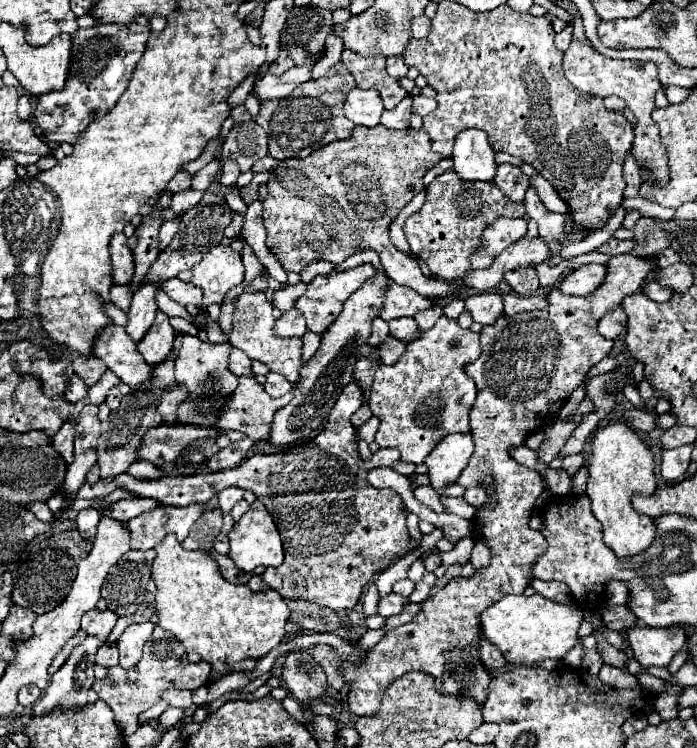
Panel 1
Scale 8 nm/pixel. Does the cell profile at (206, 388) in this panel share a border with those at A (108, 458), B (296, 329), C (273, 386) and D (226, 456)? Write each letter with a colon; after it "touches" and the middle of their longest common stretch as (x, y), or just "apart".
A: touches (174, 369)
B: apart
C: apart
D: apart

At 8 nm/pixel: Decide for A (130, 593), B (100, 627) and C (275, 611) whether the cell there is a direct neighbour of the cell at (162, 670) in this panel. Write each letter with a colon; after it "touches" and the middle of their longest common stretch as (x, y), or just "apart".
A: apart
B: apart
C: touches (184, 650)

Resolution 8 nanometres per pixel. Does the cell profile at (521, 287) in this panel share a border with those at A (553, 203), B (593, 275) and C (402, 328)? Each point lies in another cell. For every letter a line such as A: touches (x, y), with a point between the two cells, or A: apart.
A: apart
B: apart
C: apart

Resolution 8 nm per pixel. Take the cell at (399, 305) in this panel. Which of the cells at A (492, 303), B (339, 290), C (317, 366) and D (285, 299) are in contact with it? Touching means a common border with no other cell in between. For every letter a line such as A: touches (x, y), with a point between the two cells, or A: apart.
A: apart
B: apart
C: touches (385, 297)
D: apart

